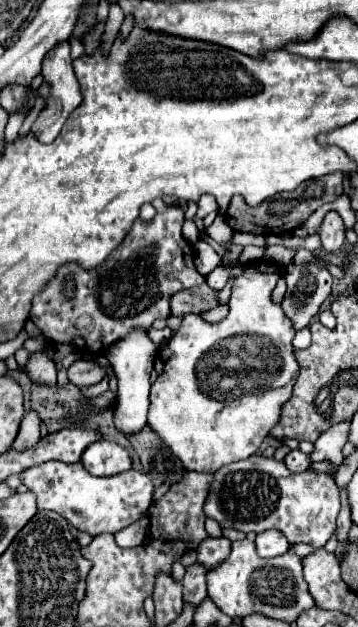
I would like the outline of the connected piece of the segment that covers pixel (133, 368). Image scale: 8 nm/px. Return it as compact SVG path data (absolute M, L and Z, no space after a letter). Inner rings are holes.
M133 331L125 339L113 343L111 349L107 351L107 359L111 363L111 369L113 369L115 377L119 379L119 391L117 391L115 409L113 409L113 423L125 437L141 431L147 425L149 389L151 389L149 373L153 369L155 351L157 351L157 347L149 341L147 331Z

